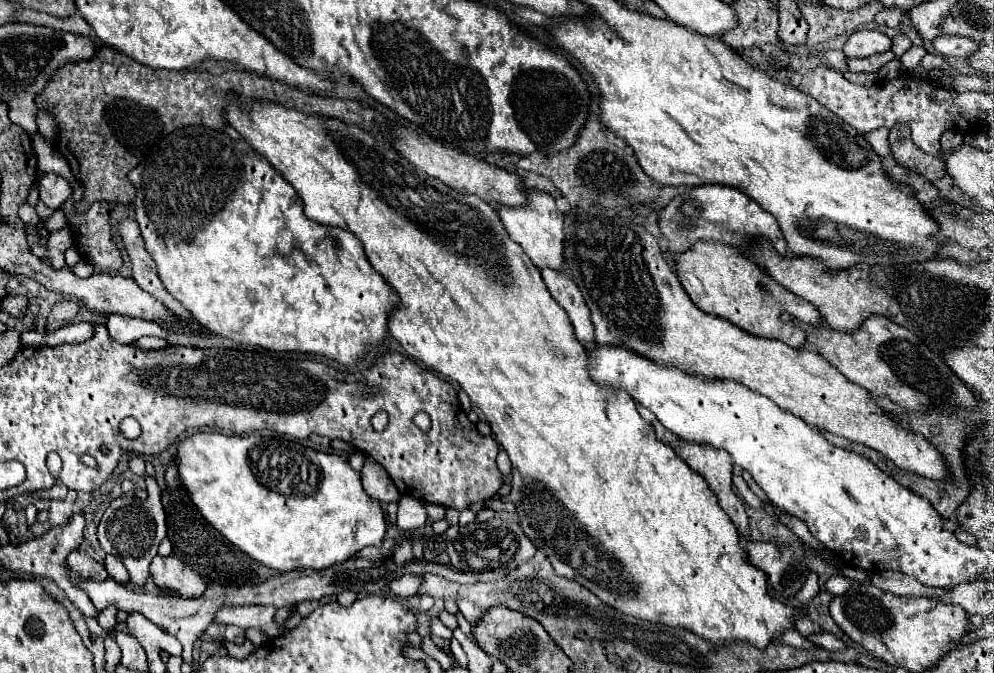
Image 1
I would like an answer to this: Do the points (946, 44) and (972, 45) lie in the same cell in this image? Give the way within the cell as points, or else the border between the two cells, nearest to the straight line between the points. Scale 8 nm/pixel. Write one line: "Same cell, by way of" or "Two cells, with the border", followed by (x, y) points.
Same cell, by way of (955, 40)

